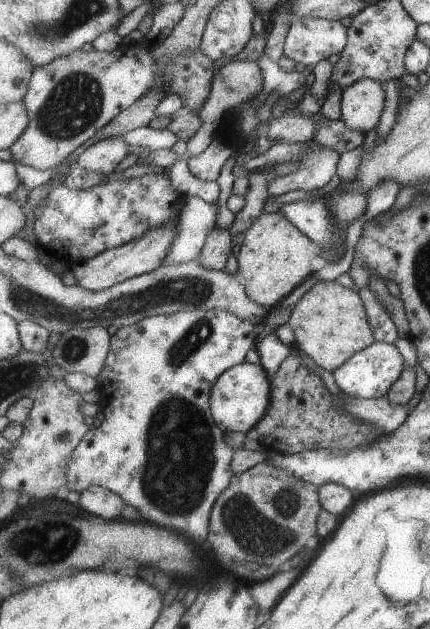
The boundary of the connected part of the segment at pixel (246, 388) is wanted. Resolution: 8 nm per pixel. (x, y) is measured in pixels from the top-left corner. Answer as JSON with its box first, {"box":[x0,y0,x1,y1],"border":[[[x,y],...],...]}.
{"box":[214,362,272,433],"border":[[[244,362],[227,370],[214,386],[214,417],[226,433],[250,433],[267,416],[272,400],[272,378],[268,370],[263,364]]]}

